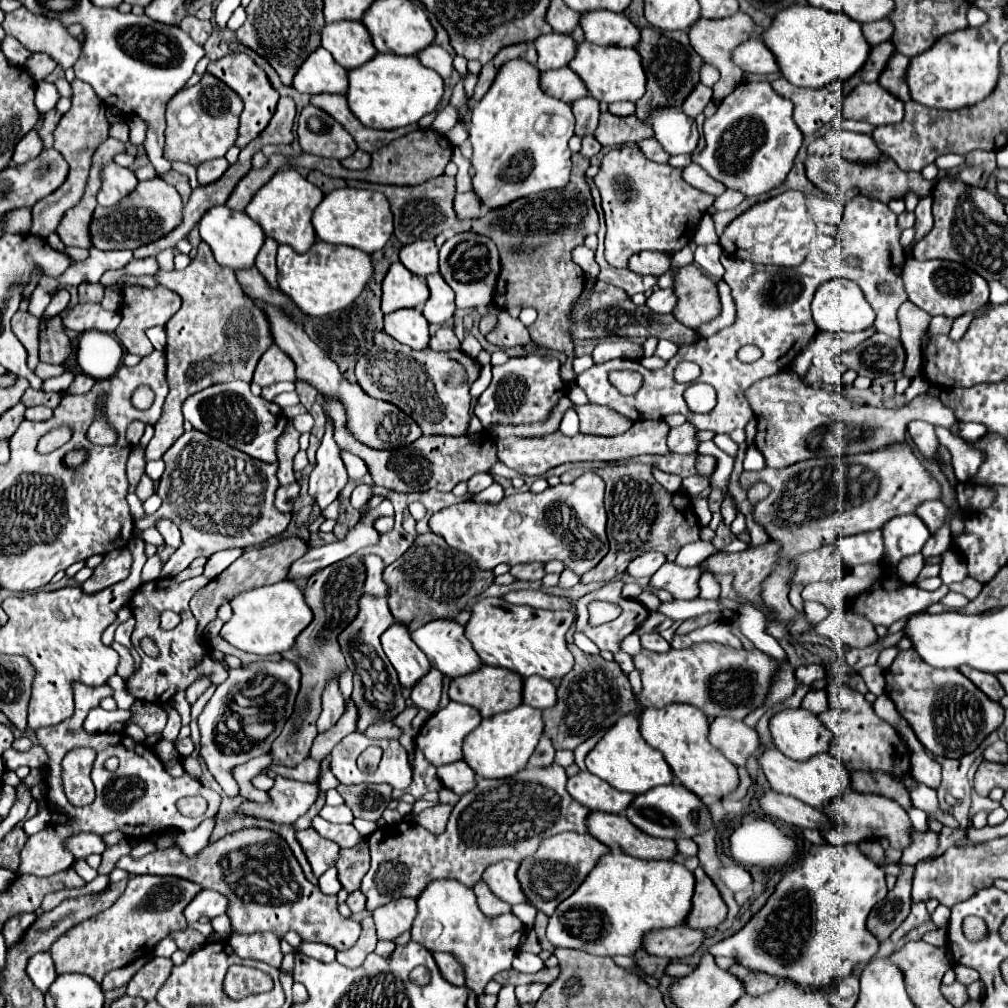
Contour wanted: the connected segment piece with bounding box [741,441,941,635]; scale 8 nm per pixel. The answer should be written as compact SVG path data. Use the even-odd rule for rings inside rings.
M907 441L889 443L881 449L829 457L829 459L807 459L785 469L765 467L763 471L743 471L741 485L747 489L755 481L765 481L771 487L767 499L755 505L755 519L765 527L767 535L783 545L783 559L775 573L763 583L763 601L775 609L777 619L793 621L789 633L801 635L807 631L807 623L787 601L787 579L791 577L789 557L819 549L821 545L835 543L837 537L857 535L865 531L881 529L889 519L897 515L915 513L915 509L929 499L941 499L939 481L925 469L925 465L911 451Z

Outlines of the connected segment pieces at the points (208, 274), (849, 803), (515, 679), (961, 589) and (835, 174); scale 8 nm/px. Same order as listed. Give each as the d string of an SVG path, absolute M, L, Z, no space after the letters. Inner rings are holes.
M207 243L199 245L197 255L183 271L161 271L159 283L179 293L183 305L165 325L169 395L165 399L163 413L155 423L155 435L145 449L145 461L161 459L163 453L183 435L181 403L189 395L217 383L235 379L251 381L259 357L273 345L267 313L263 315L263 311L251 301L251 297L243 293L241 285L237 283L235 271L217 265ZM215 353L223 353L223 363L213 363L211 357Z
M847 791L843 797L837 797L831 801L831 805L823 807L823 811L837 821L843 821L845 825L837 825L835 829L823 831L821 835L831 845L847 845L847 843L861 843L861 841L873 841L873 839L889 839L889 845L893 849L907 849L911 845L911 819L903 807L899 807L895 801L879 795L863 795L855 791ZM835 803L835 807L833 807Z
M483 665L479 671L475 671L471 675L453 679L451 685L449 685L449 697L451 697L451 701L475 707L483 717L491 717L491 715L497 715L497 713L503 713L503 711L511 711L517 705L521 705L523 679L519 677L519 673L511 673L509 669Z
M967 577L967 579L961 581L961 583L953 583L949 589L951 589L951 591L957 591L957 593L961 593L961 595L965 595L967 599L975 599L975 597L981 593L981 587L983 587L983 585L981 585L979 581Z
M809 155L807 157L807 177L825 193L835 195L841 191L849 191L851 187L859 187L863 195L877 199L881 203L889 203L895 197L903 197L907 191L915 191L919 197L925 197L931 193L933 183L925 181L921 177L921 173L907 173L901 171L895 161L891 159L881 159L877 165L859 165L859 163L849 163L841 157L817 157L817 155Z

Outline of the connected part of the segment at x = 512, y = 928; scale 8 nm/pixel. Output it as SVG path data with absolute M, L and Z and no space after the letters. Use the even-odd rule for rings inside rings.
M437 879L427 885L427 889L417 899L419 913L413 921L411 939L425 945L431 953L449 951L459 957L467 971L467 987L477 995L483 993L485 985L503 969L511 969L511 961L519 949L523 925L509 913L495 919L483 917L477 907L477 899L471 887L455 879Z

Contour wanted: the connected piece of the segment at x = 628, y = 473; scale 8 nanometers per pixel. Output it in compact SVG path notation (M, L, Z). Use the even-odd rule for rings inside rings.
M641 463L607 465L603 469L597 469L597 473L607 483L605 509L607 509L607 535L609 535L611 549L597 563L597 567L593 567L581 577L583 583L611 581L615 575L627 569L631 559L647 551L661 551L667 555L667 561L673 561L683 545L699 539L701 525L695 517L689 497L683 493L667 493L655 481L651 473L651 465L641 465Z

